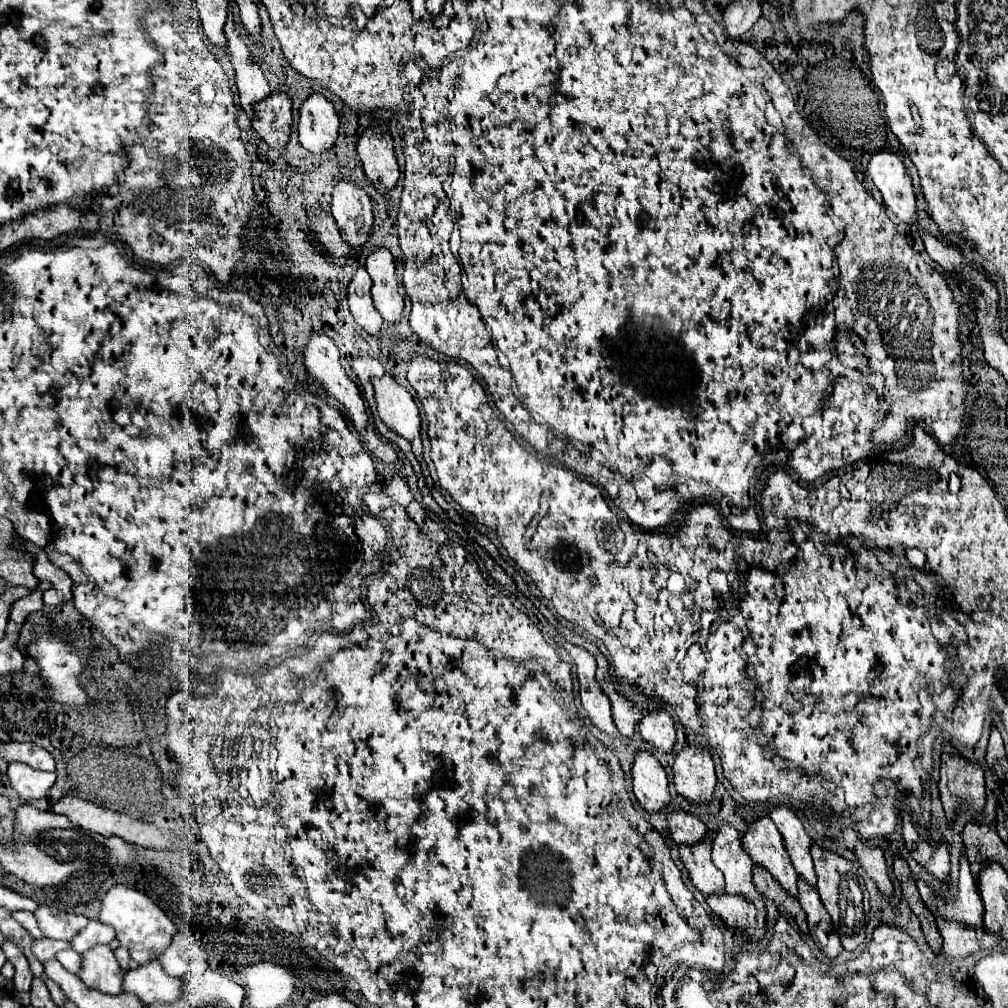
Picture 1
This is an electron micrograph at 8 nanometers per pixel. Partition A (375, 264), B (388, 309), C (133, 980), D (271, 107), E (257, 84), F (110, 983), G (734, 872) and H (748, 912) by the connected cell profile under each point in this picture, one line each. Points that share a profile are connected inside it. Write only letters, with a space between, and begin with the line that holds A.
A B
C
D
E
F
G
H

